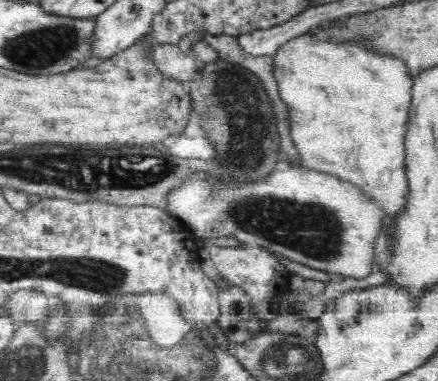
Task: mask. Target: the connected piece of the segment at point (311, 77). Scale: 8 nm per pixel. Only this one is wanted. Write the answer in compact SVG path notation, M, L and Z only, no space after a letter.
M312 33L302 34L297 39L287 42L274 55L275 80L279 86L280 96L289 107L293 107L293 112L291 112L291 137L299 155L303 157L301 166L337 175L361 185L367 195L375 197L381 203L381 207L385 209L387 216L392 216L404 204L404 194L406 193L404 138L408 129L413 82L409 80L409 76L405 78L405 68L401 68L401 64L397 64L397 60L385 60L385 58L369 56L367 52L361 52L361 48L333 48L333 44L321 44L321 40L313 40L313 38Z

